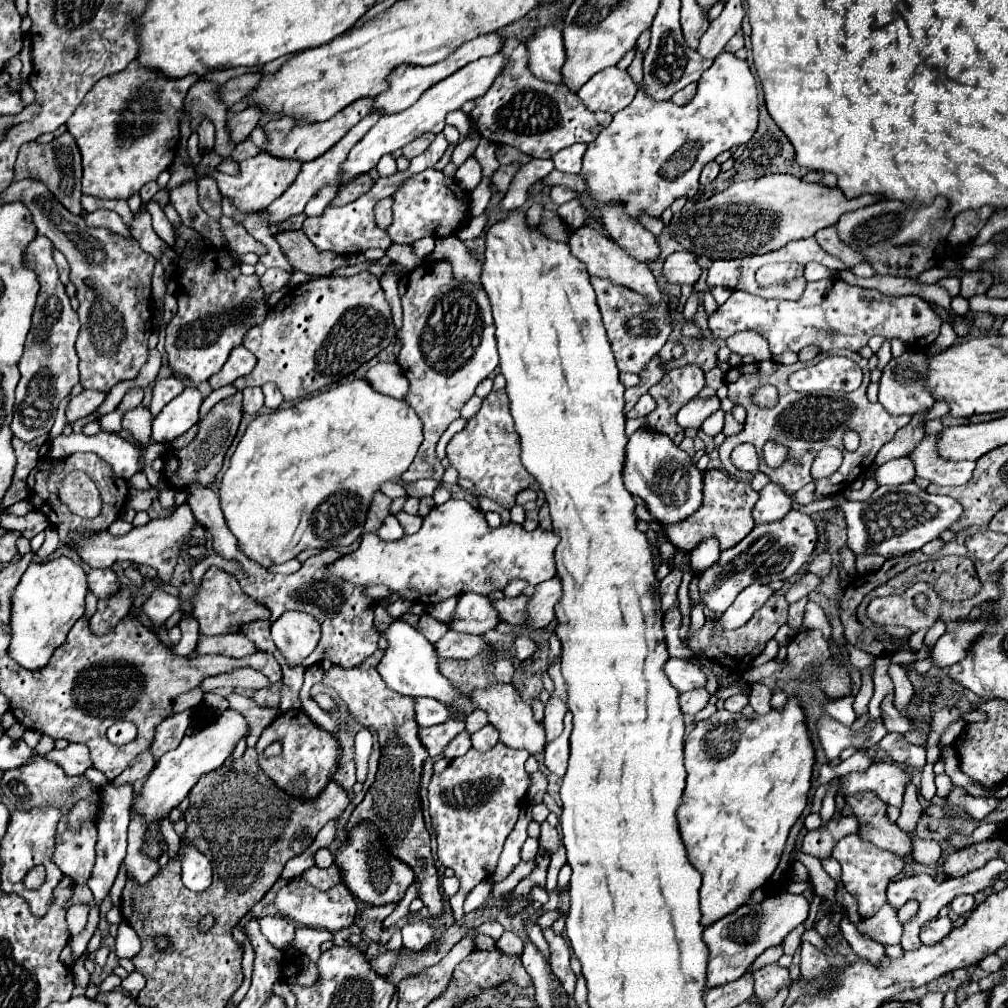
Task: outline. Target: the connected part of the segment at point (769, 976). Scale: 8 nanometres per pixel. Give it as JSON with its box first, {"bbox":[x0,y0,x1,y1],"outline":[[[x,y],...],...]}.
{"bbox":[753,963,789,997],"outline":[[[777,963],[765,965],[761,969],[753,969],[753,981],[755,981],[755,997],[773,997],[773,993],[777,993],[777,989],[781,989],[781,985],[789,985],[789,971],[779,967]]]}

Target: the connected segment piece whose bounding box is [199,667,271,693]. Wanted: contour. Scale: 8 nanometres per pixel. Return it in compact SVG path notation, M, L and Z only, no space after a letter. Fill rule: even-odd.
M241 667L237 671L225 673L225 675L217 675L217 677L209 677L205 679L199 689L203 693L209 693L217 687L233 687L233 689L269 689L269 679L263 677L263 673L251 669L251 667Z

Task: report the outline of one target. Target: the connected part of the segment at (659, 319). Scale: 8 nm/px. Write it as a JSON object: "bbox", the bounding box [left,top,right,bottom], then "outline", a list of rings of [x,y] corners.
{"bbox":[589,277,671,373],"outline":[[[591,277],[589,281],[597,293],[597,305],[601,309],[603,325],[607,329],[607,337],[611,341],[619,371],[621,373],[639,373],[649,363],[649,359],[661,351],[667,337],[671,335],[669,293],[663,291],[663,297],[659,303],[649,303],[639,293],[625,289],[621,285],[615,285],[607,279]]]}

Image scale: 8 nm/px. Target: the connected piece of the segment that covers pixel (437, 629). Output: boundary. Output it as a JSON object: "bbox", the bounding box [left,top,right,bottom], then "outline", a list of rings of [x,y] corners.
{"bbox":[403,613,447,643],"outline":[[[421,613],[421,615],[403,615],[403,619],[415,627],[417,631],[421,631],[429,643],[437,643],[445,633],[447,633],[447,625],[437,621],[435,617],[431,617],[429,613]]]}

